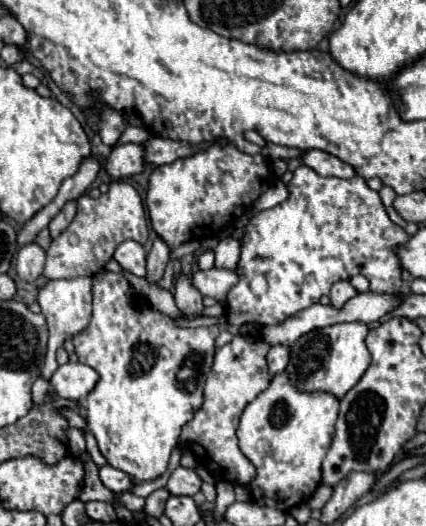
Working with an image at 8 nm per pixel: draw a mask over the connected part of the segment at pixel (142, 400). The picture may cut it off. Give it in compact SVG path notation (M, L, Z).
M106 272L106 276L102 280L94 278L94 316L90 320L90 324L84 328L84 332L80 332L78 336L72 338L72 344L74 348L78 346L78 360L82 364L88 364L92 366L98 374L100 374L100 380L98 384L94 386L94 390L84 398L80 400L80 416L88 422L88 408L90 408L90 422L88 422L88 428L90 432L94 434L94 438L98 440L98 448L102 452L102 456L108 460L110 466L122 470L122 472L128 472L134 476L134 482L140 484L144 480L154 480L158 478L160 474L166 472L168 468L168 460L170 460L170 452L178 446L178 436L180 436L180 430L182 426L194 418L196 410L202 406L204 402L204 380L214 364L214 340L216 336L220 334L218 326L200 326L200 328L180 328L176 324L174 318L162 314L160 310L140 310L136 300L132 300L130 296L126 296L126 278L122 274L114 274L114 272Z

